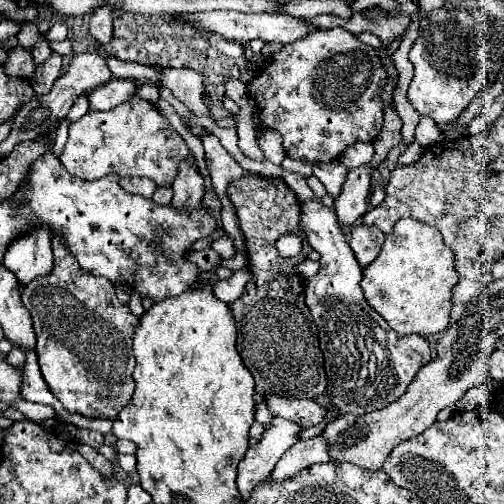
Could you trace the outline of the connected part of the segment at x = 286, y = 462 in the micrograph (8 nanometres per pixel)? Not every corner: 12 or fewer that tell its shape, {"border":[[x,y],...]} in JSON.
{"border":[[322,437],[298,441],[280,457],[270,481],[330,461]]}

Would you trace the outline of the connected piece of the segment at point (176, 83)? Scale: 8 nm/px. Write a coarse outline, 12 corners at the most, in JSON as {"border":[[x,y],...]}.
{"border":[[162,71],[168,87],[194,115],[214,119],[202,101],[198,71]]}

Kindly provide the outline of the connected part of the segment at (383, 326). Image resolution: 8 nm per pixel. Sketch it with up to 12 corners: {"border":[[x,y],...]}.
{"border":[[302,203],[306,283],[340,415],[394,403],[430,363],[366,303],[336,211]]}

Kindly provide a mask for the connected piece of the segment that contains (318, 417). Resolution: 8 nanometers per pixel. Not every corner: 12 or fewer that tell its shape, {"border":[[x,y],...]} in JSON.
{"border":[[272,395],[272,415],[300,427],[322,423],[330,411],[312,399]]}

